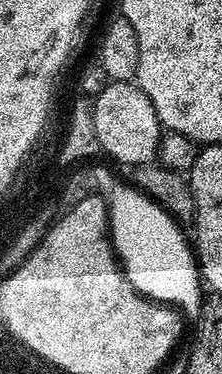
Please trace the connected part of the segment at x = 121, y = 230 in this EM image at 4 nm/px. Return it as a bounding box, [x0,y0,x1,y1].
[111,185,201,340]

